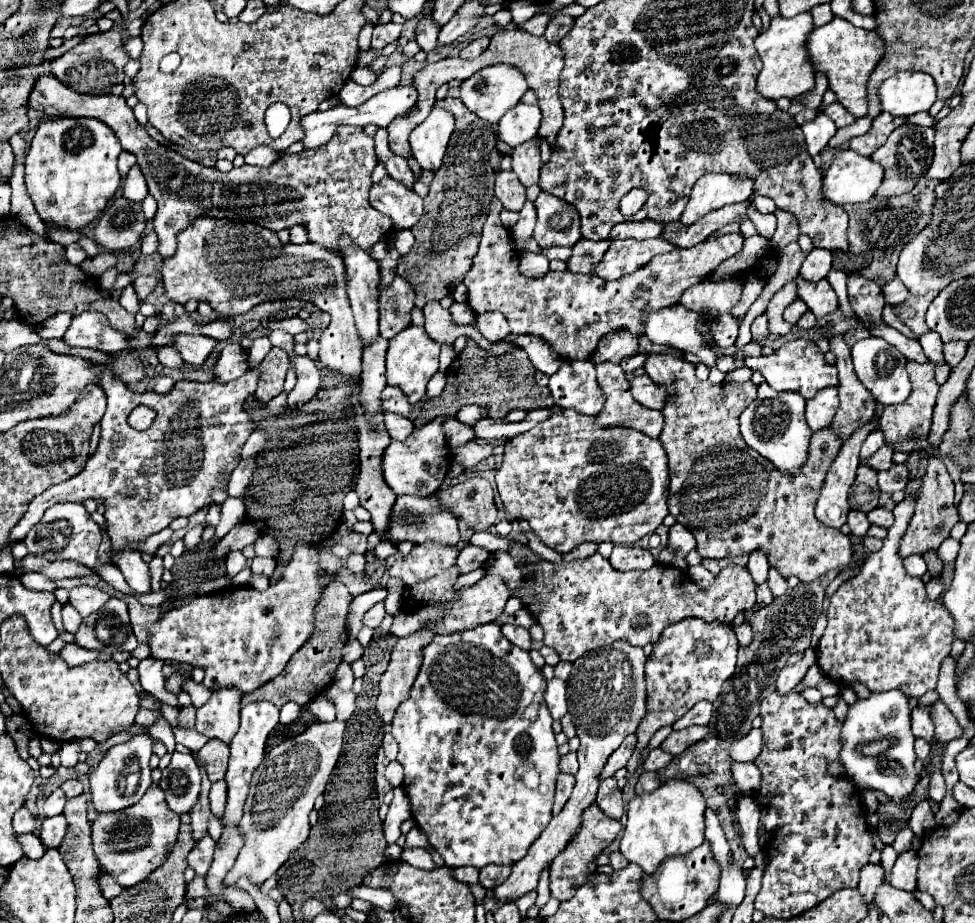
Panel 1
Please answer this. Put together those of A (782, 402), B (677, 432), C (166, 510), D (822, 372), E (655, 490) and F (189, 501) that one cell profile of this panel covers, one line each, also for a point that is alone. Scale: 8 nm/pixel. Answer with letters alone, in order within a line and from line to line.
A
B
C F
D
E

